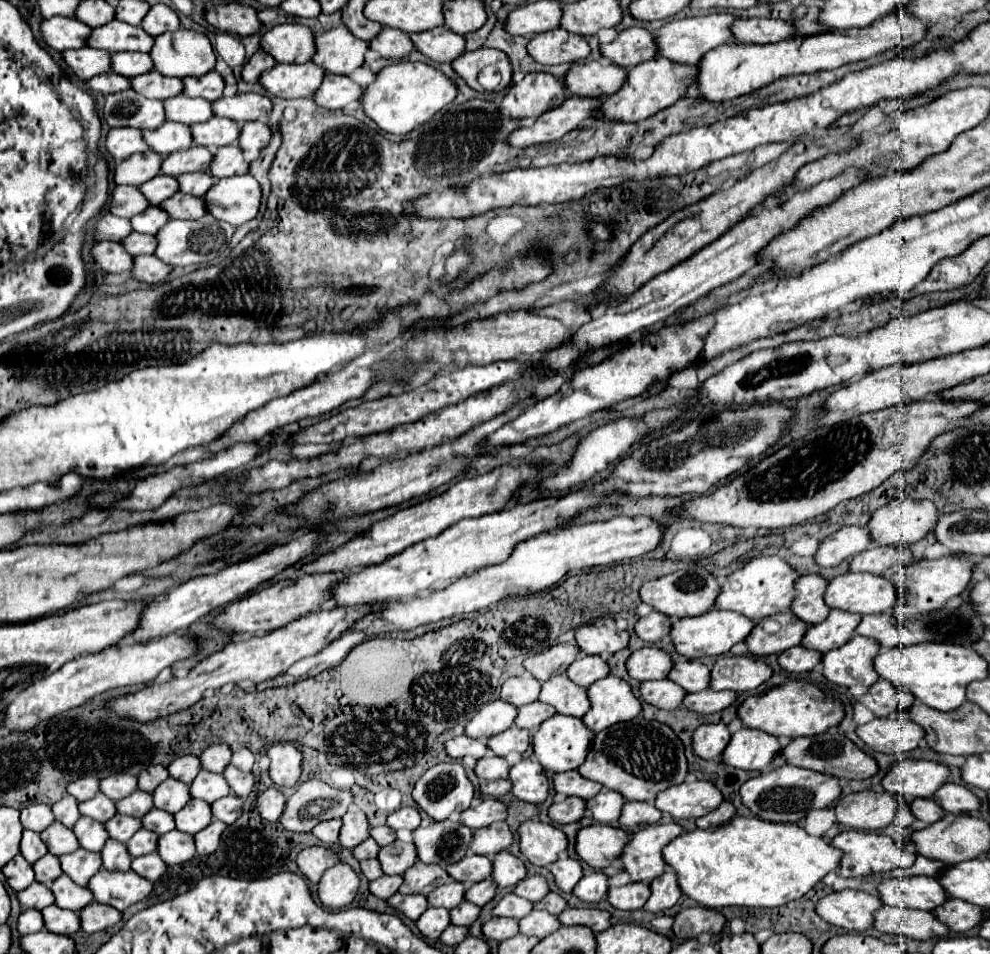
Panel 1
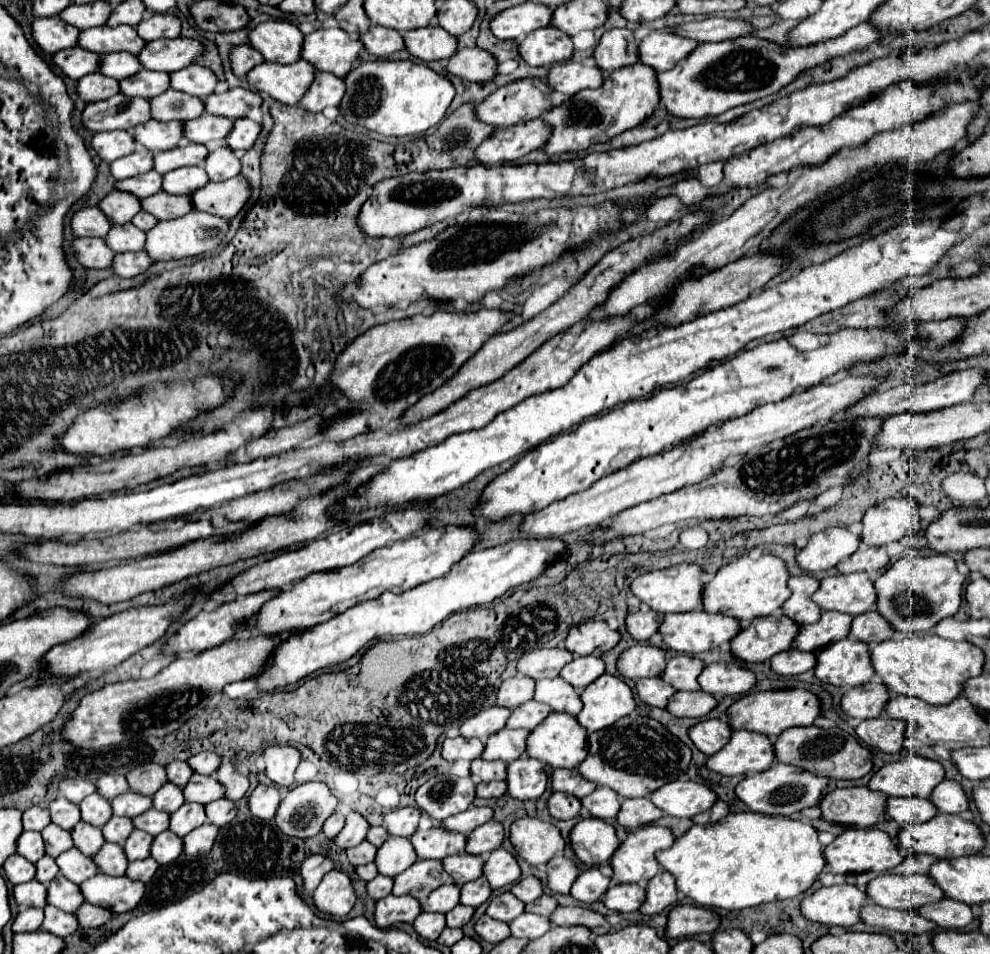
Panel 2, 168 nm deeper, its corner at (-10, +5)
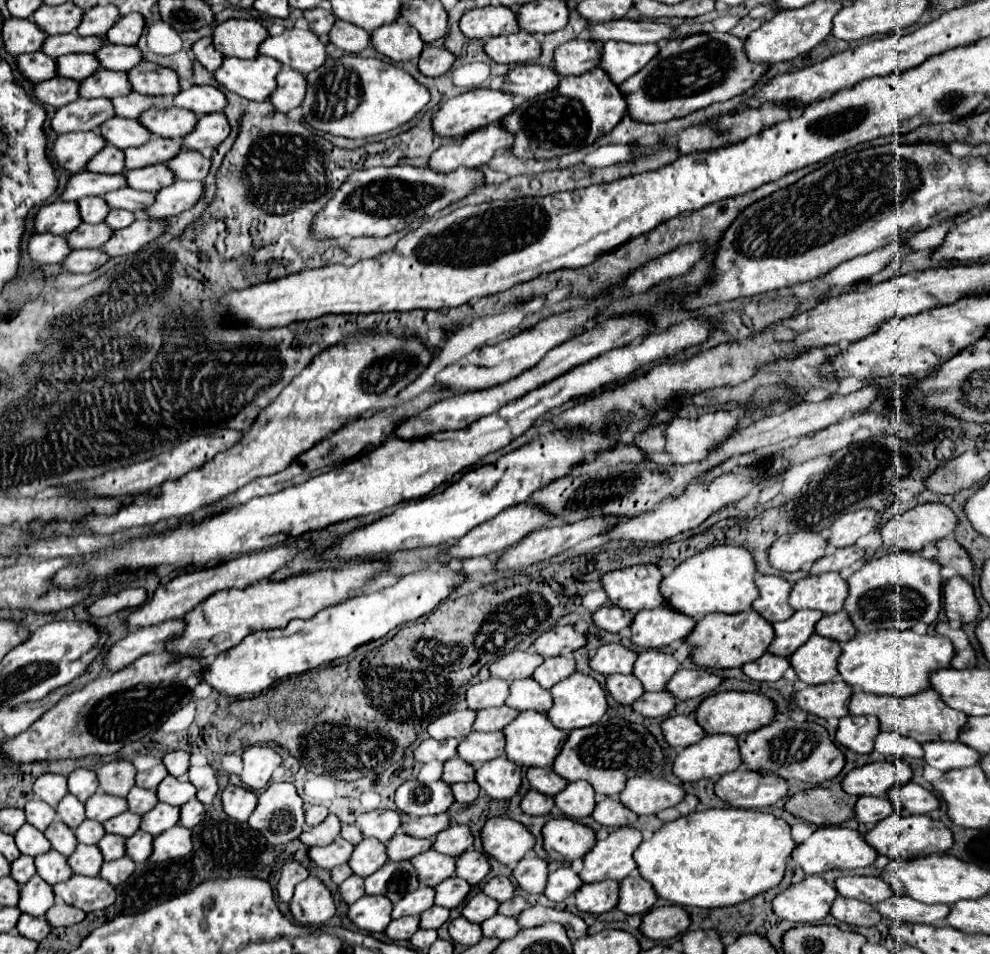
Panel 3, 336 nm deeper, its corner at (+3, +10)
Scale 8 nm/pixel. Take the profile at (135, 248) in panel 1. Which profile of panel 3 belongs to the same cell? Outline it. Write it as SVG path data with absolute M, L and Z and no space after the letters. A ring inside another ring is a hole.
M82 223L80 229L76 229L76 233L68 235L68 243L72 245L72 249L92 249L92 247L104 245L112 235L114 235L114 229L104 223L98 223L98 225Z

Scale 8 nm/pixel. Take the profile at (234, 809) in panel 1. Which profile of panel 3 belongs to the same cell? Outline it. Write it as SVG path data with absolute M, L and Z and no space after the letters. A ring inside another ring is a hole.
M192 799L180 807L180 823L184 827L194 827L204 819L206 805L202 805L198 799Z

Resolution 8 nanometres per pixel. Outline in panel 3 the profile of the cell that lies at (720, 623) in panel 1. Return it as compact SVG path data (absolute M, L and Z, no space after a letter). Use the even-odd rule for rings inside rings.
M662 605L650 611L640 611L630 627L632 643L640 649L662 649L678 639L686 639L696 627L696 619Z

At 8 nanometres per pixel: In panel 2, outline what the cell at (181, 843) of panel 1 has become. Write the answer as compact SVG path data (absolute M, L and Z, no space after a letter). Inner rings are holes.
M165 830L153 838L151 858L157 860L161 866L173 862L181 852L183 852L183 840L179 836L175 836L173 832Z

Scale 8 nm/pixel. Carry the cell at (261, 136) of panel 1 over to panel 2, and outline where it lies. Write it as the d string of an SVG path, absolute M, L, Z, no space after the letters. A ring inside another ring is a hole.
M239 118L237 122L233 122L233 130L227 134L225 144L235 152L235 155L240 157L249 150L255 142L255 138L261 132L261 124L249 120L249 118Z

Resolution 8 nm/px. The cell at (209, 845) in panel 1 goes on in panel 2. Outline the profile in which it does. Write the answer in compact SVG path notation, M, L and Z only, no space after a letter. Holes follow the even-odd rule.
M203 824L203 826L195 828L187 836L183 836L183 852L189 856L207 854L217 838L217 832L219 832L219 828L213 824Z

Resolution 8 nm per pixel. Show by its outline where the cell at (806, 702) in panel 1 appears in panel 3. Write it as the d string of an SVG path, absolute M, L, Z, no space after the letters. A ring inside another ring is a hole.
M726 691L726 693L714 693L706 697L698 709L696 709L696 721L702 725L702 729L712 733L730 733L730 735L742 735L752 733L764 725L770 725L778 713L778 707L774 701L762 693L756 691Z

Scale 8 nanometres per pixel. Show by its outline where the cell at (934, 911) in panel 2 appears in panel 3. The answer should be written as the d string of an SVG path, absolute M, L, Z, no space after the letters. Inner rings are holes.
M892 895L890 899L878 903L876 911L882 913L886 919L894 919L898 923L904 921L904 923L938 925L938 923L944 923L944 919L950 913L950 907L942 903L926 905L908 895Z

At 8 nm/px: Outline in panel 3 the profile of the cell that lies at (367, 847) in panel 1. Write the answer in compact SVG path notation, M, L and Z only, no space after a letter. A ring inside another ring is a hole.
M338 837L336 841L332 841L326 847L312 847L310 849L310 859L324 869L332 869L336 865L348 863L348 859L352 857L354 845L342 837Z

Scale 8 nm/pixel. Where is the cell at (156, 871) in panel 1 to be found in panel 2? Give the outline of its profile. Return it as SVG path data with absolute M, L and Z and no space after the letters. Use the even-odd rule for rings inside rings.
M153 858L135 860L135 862L129 862L125 876L127 876L127 878L133 878L133 880L139 880L139 882L143 882L143 884L147 884L147 882L153 878L153 874L155 874L157 868L159 868L159 864L157 864Z

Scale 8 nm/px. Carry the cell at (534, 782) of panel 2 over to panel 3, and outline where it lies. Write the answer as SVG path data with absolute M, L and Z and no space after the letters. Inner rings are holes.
M504 755L496 757L476 771L476 783L492 799L510 799L522 785L522 767L508 761Z

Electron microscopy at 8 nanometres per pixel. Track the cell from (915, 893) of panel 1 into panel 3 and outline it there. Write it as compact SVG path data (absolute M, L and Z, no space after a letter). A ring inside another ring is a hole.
M846 875L836 879L836 891L844 897L852 897L870 905L876 905L894 895L892 885L882 877L864 877L864 875Z

